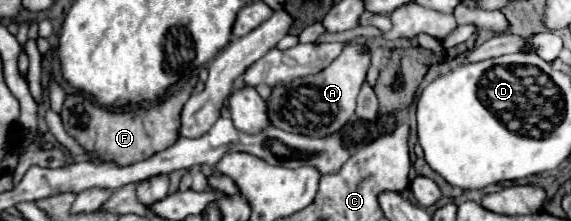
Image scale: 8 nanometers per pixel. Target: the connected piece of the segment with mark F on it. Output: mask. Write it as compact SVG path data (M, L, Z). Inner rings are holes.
M191 76L181 92L165 96L159 104L141 108L141 114L127 112L123 108L105 108L95 104L89 96L83 92L71 92L65 98L65 106L61 112L65 130L91 154L103 158L103 160L115 160L117 164L131 164L143 158L149 158L151 154L165 150L177 140L177 128L179 128L179 112L183 104L189 98L191 88L195 86L197 76Z

